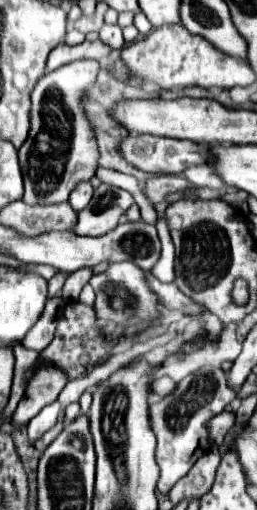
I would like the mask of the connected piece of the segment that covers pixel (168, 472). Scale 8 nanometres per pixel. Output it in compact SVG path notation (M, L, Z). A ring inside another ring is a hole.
M204 366L198 372L186 376L182 382L178 382L176 390L162 398L156 404L150 404L150 422L152 430L158 438L156 448L156 462L160 466L160 480L158 490L162 494L168 494L172 486L188 474L188 470L194 466L194 462L210 450L208 440L208 428L206 422L220 414L226 404L230 404L236 398L236 390L228 386L226 372L222 368Z

